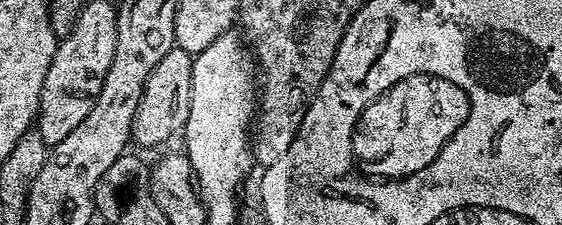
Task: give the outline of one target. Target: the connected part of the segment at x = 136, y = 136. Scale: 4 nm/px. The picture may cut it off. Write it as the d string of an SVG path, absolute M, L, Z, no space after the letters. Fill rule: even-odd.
M174 48L162 56L154 72L144 85L142 96L138 100L136 115L132 121L132 142L140 146L156 146L167 138L181 133L190 116L190 88L192 87L193 55L185 50Z

